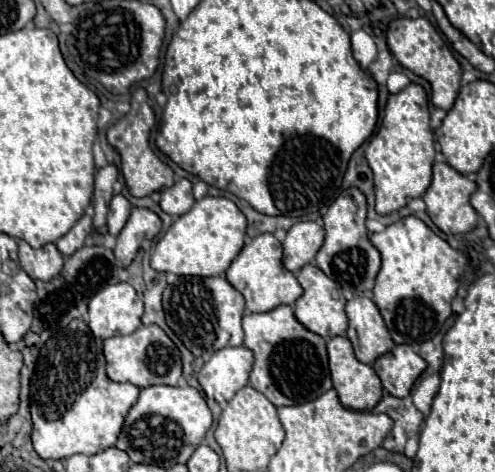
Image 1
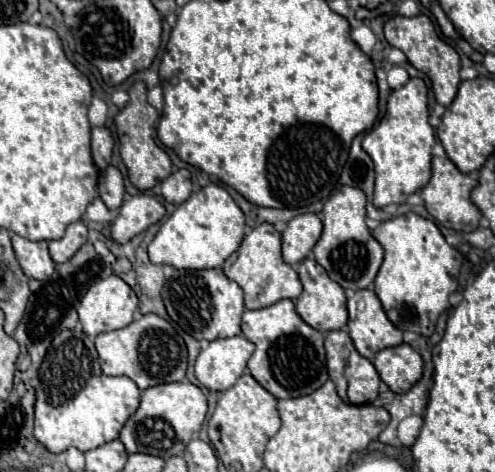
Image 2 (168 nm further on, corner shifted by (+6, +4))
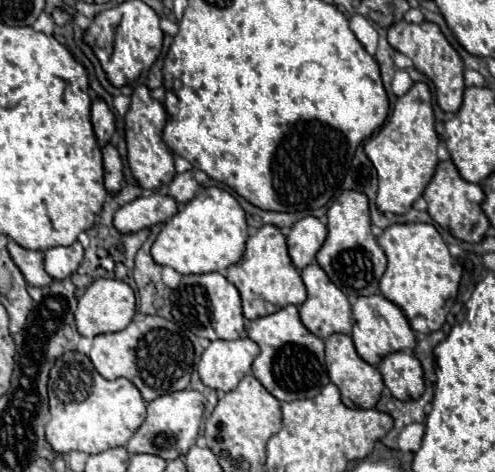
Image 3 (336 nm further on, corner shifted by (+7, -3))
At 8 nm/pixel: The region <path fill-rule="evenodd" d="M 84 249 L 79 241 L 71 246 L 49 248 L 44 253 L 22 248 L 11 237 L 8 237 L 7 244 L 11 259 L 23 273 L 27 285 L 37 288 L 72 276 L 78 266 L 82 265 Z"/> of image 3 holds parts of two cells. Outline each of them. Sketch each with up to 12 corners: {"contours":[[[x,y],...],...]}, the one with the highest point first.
{"contours":[[[8,237],[7,250],[27,285],[53,282],[43,252],[22,248]],[[84,247],[49,248],[44,268],[53,281],[65,280],[82,265]]]}

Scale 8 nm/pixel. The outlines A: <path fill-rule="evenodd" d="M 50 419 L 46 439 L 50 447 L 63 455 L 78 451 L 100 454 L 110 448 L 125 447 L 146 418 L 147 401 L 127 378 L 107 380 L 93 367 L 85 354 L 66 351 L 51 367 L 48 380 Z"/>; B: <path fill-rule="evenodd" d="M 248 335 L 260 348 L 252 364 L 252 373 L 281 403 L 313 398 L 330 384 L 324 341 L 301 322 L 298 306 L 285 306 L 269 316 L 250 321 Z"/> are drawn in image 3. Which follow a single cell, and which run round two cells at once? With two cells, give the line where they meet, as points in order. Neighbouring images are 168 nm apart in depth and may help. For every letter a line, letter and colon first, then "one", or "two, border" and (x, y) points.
A: one
B: one

